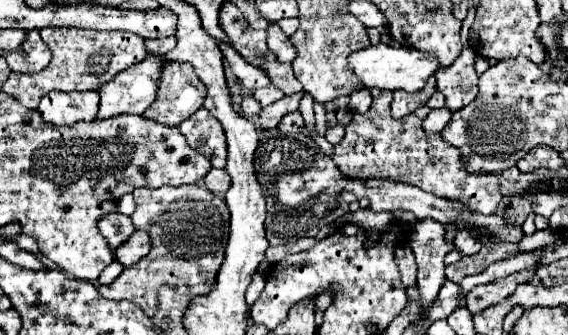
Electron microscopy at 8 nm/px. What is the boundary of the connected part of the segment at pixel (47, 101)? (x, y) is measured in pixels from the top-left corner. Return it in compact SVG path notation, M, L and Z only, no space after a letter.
M51 91L39 103L39 115L53 125L73 125L77 121L93 121L99 107L99 95L95 91L65 93Z

